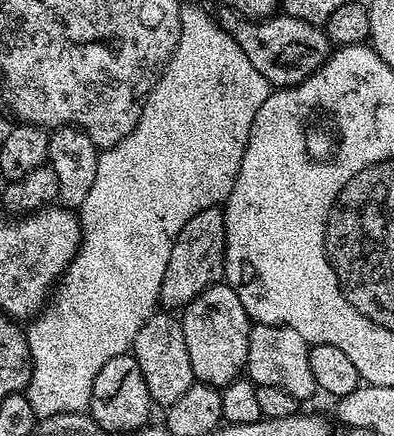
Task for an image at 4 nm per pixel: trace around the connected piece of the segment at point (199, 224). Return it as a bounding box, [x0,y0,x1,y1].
[160,207,224,311]

